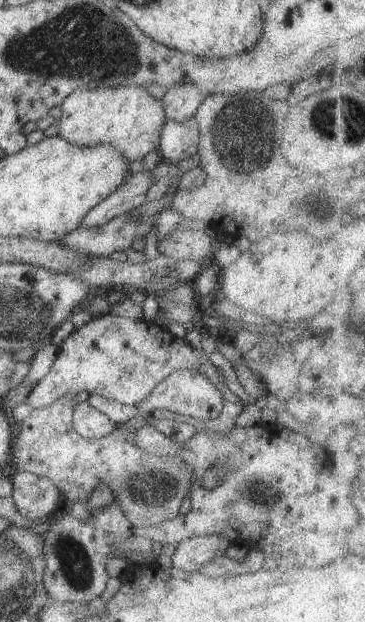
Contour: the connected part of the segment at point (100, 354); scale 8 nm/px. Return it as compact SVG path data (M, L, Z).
M111 313L102 314L83 327L75 328L58 347L57 359L51 371L33 388L26 403L33 408L51 405L65 394L87 391L91 395L101 395L125 404L142 402L154 390L154 387L170 373L177 370L195 370L208 377L222 393L224 406L220 414L212 420L195 420L165 409L156 409L152 415L163 419L173 419L191 424L197 431L216 431L223 433L235 425L237 416L247 406L235 396L223 377L207 355L201 352L197 343L188 338L178 338L159 323L117 317Z

